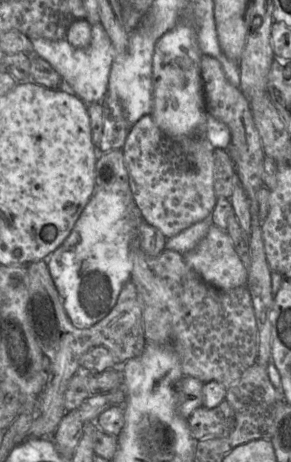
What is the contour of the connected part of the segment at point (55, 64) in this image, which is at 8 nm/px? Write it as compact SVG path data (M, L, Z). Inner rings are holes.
M101 23L92 26L91 42L86 48L75 48L68 43L66 38L61 40L33 38L30 40L33 54L43 58L56 70L70 91L86 104L102 102L108 92L109 75L115 51Z

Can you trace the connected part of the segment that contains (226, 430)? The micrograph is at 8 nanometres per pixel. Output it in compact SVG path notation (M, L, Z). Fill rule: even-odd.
M225 399L214 408L199 407L187 418L191 435L196 439L227 437L235 426L235 414Z

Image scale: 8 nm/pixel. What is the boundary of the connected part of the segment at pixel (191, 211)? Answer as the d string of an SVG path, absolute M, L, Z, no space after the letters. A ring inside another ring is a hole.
M151 114L140 118L131 127L122 151L133 199L143 221L170 238L210 217L217 202L214 150L205 137L173 140L160 130Z

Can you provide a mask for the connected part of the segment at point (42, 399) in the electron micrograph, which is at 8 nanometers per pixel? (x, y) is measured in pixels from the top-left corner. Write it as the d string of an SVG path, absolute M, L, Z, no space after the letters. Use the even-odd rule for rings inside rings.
M40 260L28 264L27 276L29 322L44 356L50 360L48 379L39 396L38 407L44 422L44 437L51 437L66 414L65 391L70 379L80 371L80 358L84 353L92 347L104 346L112 352L118 366L143 352L147 343L144 337L142 304L137 289L130 280L123 286L116 304L108 315L91 327L81 329L75 327L66 314L46 261Z

